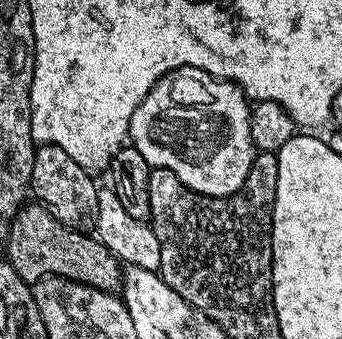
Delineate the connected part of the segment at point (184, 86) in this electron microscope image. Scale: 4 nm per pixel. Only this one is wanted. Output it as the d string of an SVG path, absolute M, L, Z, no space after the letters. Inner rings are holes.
M179 68L157 81L143 98L129 123L128 139L149 164L150 169L166 168L191 190L204 196L230 196L243 186L253 168L255 149L249 125L250 101L231 80L221 80L198 68Z

